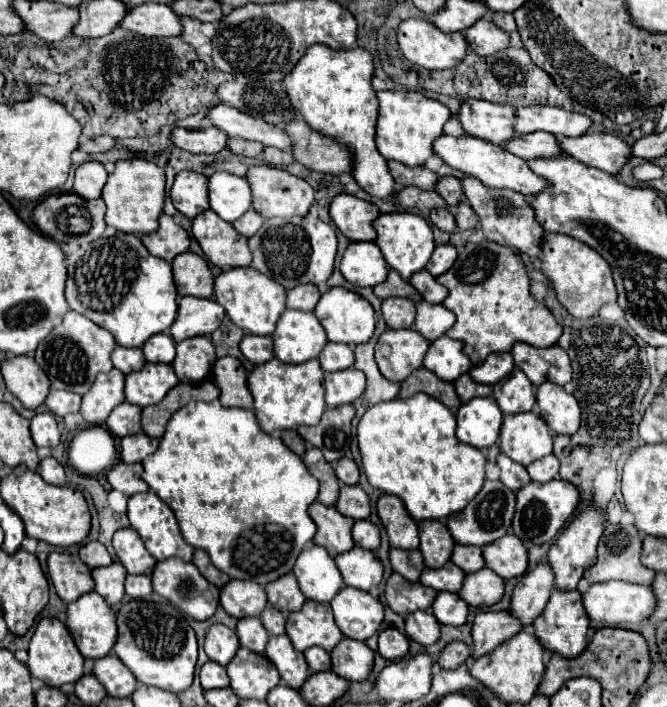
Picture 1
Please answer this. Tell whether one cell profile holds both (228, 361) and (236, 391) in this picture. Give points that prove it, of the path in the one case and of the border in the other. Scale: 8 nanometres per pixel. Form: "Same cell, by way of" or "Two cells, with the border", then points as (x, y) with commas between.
Same cell, by way of (232, 376)

